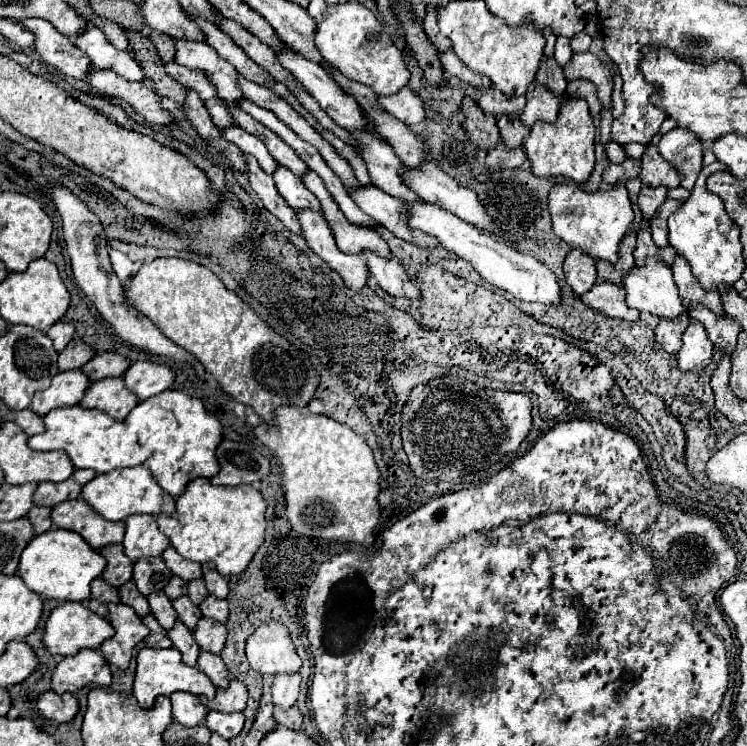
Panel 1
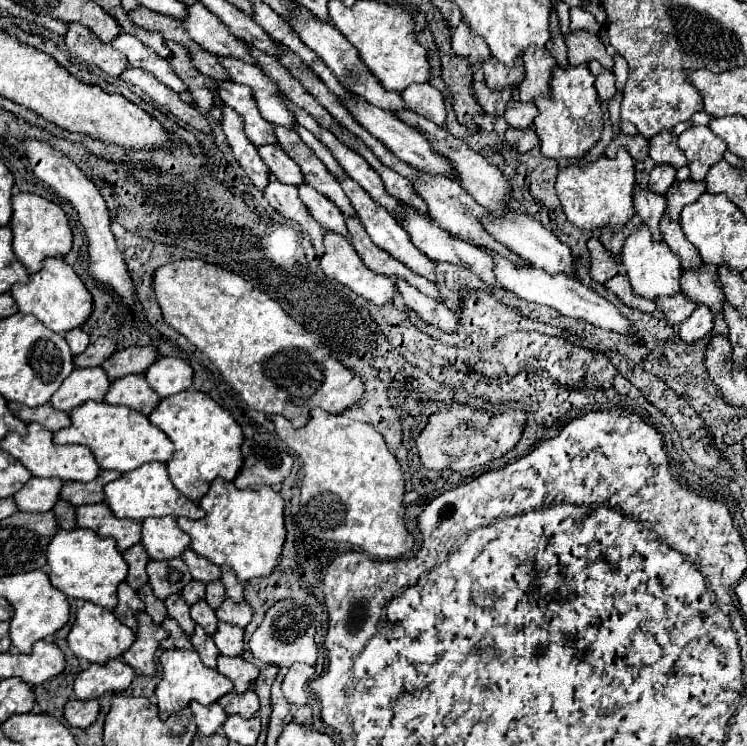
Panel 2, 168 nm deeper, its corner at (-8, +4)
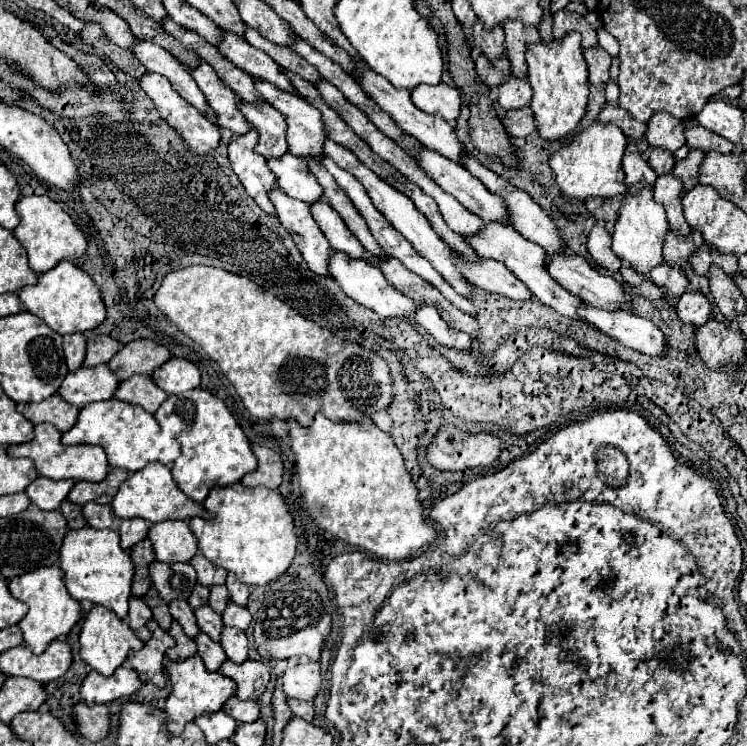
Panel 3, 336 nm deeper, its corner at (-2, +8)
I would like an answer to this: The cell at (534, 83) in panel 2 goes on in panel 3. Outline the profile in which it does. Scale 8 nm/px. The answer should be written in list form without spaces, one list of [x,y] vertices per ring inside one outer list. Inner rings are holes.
[[[505,20],[505,48],[507,58],[511,62],[511,74],[513,76],[525,76],[527,74],[527,62],[525,62],[525,48],[531,42],[539,42],[539,32],[535,26],[527,26],[521,20]]]

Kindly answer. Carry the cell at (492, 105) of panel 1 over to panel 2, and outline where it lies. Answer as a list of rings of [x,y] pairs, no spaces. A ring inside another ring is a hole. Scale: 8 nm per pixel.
[[[491,58],[491,60],[487,60],[483,70],[485,70],[485,82],[487,82],[487,86],[491,90],[515,88],[525,78],[525,74],[523,74],[523,60],[519,60],[519,64],[515,64],[515,68],[507,68],[507,66],[499,64],[499,60]]]

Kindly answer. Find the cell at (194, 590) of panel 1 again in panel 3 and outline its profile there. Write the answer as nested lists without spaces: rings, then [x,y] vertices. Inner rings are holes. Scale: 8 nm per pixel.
[[[213,586],[211,588],[211,596],[209,596],[209,606],[215,610],[215,612],[223,612],[225,606],[229,604],[229,592],[225,586]]]

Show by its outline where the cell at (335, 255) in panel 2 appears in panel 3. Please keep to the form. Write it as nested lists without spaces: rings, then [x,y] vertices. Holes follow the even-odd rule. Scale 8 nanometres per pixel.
[[[333,252],[333,260],[329,260],[329,272],[349,298],[377,312],[379,316],[383,318],[413,318],[415,316],[417,304],[409,300],[409,296],[397,292],[397,288],[391,282],[387,282],[387,278],[377,266],[371,266],[365,260],[349,260],[349,256],[341,256],[339,252]]]

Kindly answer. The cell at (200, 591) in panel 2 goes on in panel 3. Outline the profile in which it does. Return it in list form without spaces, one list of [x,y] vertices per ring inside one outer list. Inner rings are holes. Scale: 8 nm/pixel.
[[[197,584],[197,588],[193,590],[193,596],[189,596],[189,606],[195,610],[195,608],[199,608],[199,606],[203,606],[203,604],[207,604],[207,600],[209,600],[209,588],[205,588],[205,586],[201,586],[201,584]]]

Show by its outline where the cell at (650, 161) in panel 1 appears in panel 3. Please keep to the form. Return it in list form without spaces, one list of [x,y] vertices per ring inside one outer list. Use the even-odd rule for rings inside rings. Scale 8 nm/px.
[[[655,112],[647,122],[645,138],[651,148],[659,146],[669,152],[675,152],[685,144],[685,126],[669,112]]]

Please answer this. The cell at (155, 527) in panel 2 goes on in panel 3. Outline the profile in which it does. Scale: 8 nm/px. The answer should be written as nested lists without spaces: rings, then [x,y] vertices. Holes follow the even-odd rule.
[[[183,520],[153,524],[149,530],[149,540],[153,540],[157,560],[167,564],[189,562],[199,550],[195,534]]]

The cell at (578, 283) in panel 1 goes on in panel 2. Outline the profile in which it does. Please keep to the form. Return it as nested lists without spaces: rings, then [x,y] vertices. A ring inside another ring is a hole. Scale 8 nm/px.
[[[593,236],[589,242],[587,242],[587,250],[589,250],[589,258],[591,258],[591,264],[589,264],[589,276],[603,284],[607,282],[609,278],[613,278],[617,274],[617,262],[619,258],[613,258],[605,248],[603,244],[599,242],[597,236]]]

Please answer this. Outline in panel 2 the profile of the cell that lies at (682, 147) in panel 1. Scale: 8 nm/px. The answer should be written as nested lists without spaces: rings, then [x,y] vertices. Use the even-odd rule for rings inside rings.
[[[691,126],[677,138],[679,148],[689,160],[689,178],[693,182],[703,182],[705,174],[713,164],[723,158],[727,146],[719,136],[715,136],[707,126]]]

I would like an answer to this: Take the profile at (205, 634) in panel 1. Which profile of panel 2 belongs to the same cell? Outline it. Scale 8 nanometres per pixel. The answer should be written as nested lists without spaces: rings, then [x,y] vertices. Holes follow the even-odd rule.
[[[219,622],[213,640],[223,656],[239,656],[243,652],[243,628],[235,624]]]

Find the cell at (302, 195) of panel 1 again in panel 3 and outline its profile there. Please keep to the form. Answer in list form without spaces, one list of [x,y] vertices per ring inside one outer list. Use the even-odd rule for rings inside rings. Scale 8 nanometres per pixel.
[[[325,202],[313,204],[311,212],[313,212],[313,218],[317,220],[321,232],[325,234],[325,238],[329,240],[329,244],[335,252],[343,252],[353,260],[367,258],[367,252],[361,246],[361,242],[353,236],[353,232],[347,228],[343,218],[329,204],[325,204]]]

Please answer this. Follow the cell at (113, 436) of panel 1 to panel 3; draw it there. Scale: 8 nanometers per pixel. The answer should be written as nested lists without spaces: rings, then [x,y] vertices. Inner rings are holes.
[[[115,398],[107,402],[87,404],[79,414],[77,424],[69,432],[63,434],[63,444],[103,446],[109,456],[109,466],[125,468],[129,472],[137,472],[145,468],[145,464],[149,462],[173,464],[181,454],[181,446],[177,440],[169,440],[169,442],[161,440],[161,428],[153,414],[149,414],[147,410],[135,404],[127,404]]]

